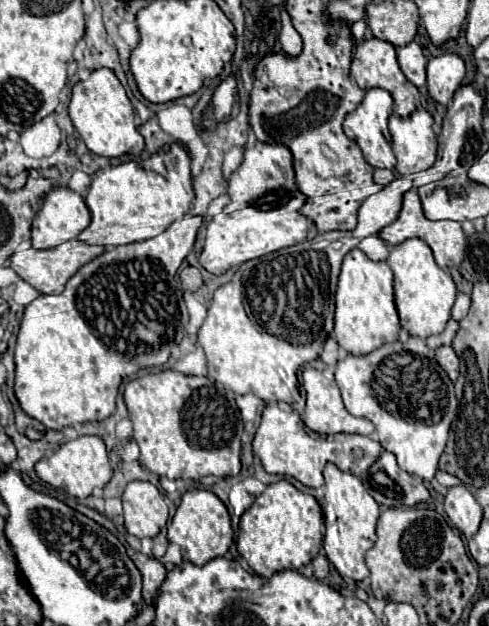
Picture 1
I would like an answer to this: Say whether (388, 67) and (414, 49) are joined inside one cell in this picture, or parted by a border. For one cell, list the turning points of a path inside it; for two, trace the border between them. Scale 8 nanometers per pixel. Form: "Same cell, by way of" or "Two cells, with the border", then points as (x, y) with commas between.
Two cells, with the border (396, 48), (397, 60), (400, 69), (402, 70), (402, 73), (404, 73), (406, 79), (408, 79), (410, 83), (413, 83), (417, 88), (419, 88)

